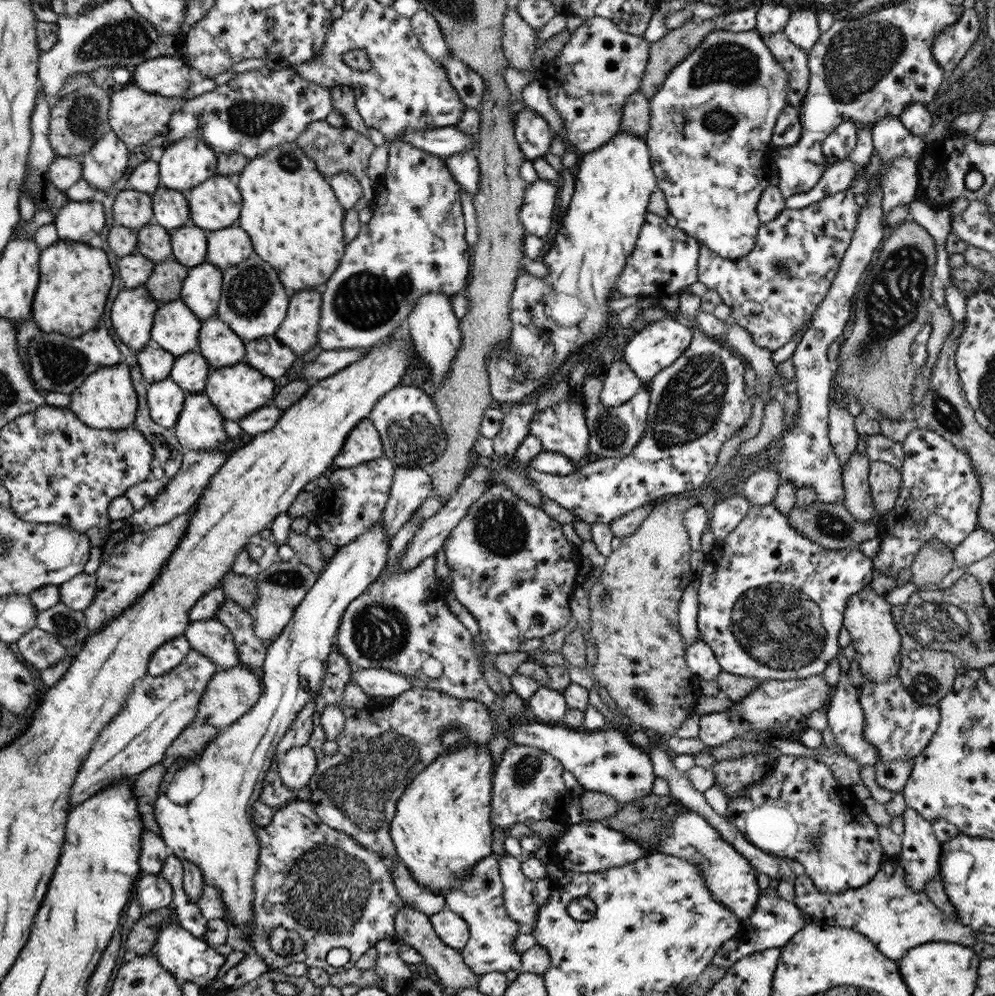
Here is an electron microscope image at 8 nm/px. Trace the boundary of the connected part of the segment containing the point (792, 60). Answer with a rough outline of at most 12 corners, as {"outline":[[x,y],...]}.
{"outline":[[783,31],[762,35],[791,76],[788,104],[799,107],[809,87],[809,53]]}

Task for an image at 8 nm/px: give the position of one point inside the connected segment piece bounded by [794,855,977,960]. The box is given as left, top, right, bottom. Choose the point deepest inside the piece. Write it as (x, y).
(886, 911)

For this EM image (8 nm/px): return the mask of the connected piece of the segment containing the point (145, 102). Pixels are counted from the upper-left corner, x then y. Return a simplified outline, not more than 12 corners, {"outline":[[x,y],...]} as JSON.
{"outline":[[196,78],[166,98],[132,82],[112,93],[111,125],[128,148],[158,136],[182,103],[212,92]]}

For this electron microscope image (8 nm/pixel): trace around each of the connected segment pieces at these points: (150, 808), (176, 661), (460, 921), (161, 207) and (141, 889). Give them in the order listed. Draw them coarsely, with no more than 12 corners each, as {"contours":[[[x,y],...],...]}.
{"contours":[[[164,759],[139,773],[132,784],[145,828],[161,837],[154,803],[166,773]],[[184,635],[157,648],[148,666],[152,676],[166,675],[191,652]],[[449,909],[430,915],[446,946],[463,949],[468,923]],[[161,184],[152,195],[154,222],[170,232],[191,215],[184,191]],[[145,873],[133,899],[145,913],[169,907],[174,890],[161,874]]]}

